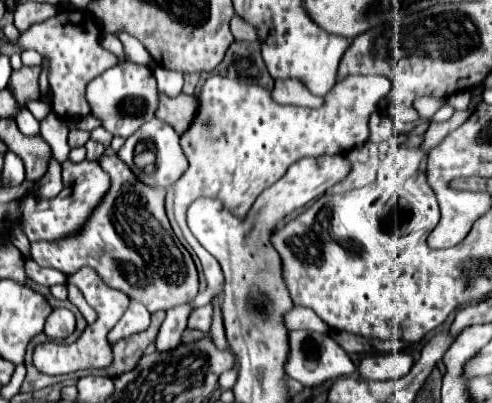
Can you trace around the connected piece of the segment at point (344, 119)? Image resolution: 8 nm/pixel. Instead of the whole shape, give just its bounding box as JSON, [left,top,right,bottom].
[174,76,390,310]

